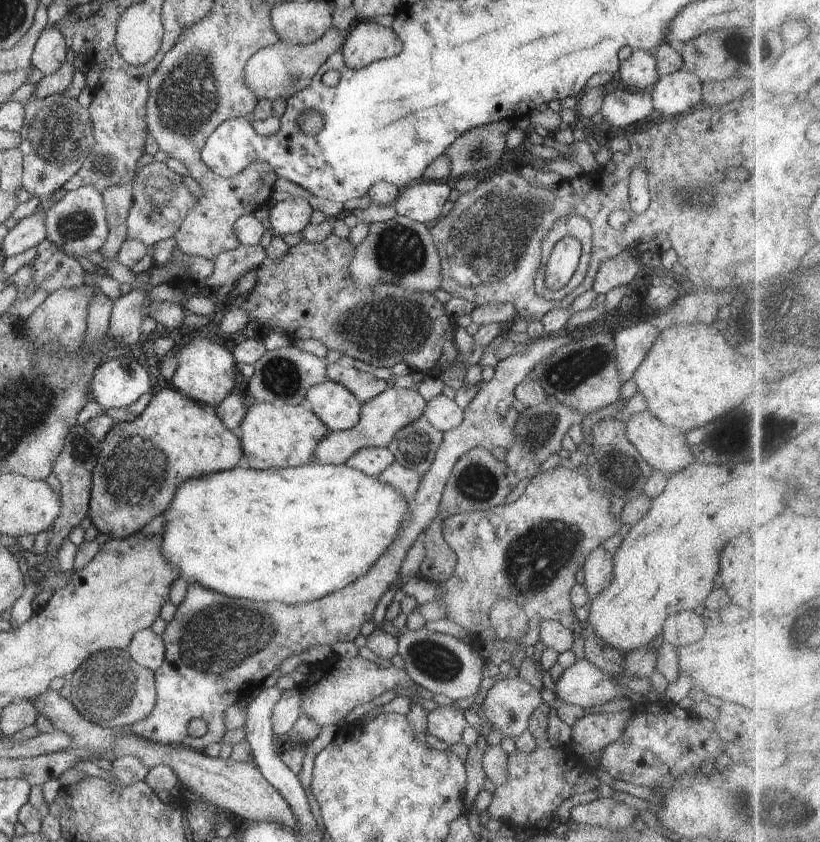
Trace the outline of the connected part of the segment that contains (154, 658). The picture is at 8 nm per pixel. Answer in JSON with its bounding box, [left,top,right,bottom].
[126,629,165,671]

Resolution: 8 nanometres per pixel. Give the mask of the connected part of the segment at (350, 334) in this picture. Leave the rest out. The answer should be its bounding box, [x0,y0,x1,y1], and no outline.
[226,234,468,377]

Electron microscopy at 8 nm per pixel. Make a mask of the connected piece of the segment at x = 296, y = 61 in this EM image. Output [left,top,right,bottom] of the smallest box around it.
[245,26,347,100]

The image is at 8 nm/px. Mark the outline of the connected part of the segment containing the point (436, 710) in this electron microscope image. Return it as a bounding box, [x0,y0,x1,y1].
[427,705,469,746]

